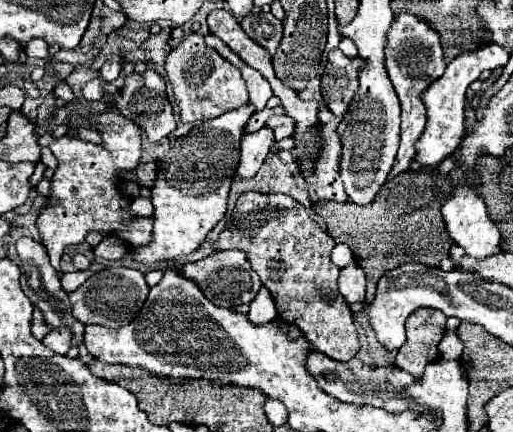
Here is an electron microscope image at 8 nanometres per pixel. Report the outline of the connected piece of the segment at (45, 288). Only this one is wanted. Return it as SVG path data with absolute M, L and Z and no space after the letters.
M20 238L16 242L16 250L20 254L20 272L22 272L22 290L24 294L32 300L32 304L36 308L40 308L46 324L54 330L54 328L60 328L60 326L68 326L72 330L72 346L80 346L84 342L84 324L80 324L74 316L72 316L72 304L68 300L68 294L62 290L60 286L60 278L56 276L54 268L50 266L50 260L48 260L48 254L44 250L42 244L38 244L36 240L32 238Z

